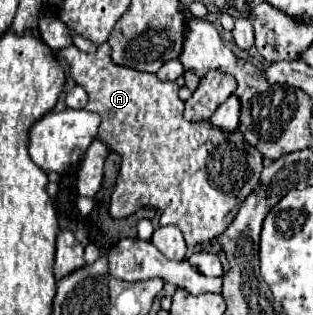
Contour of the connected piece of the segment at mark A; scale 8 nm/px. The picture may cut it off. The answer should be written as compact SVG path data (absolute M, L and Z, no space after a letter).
M107 43L99 45L95 53L85 53L71 45L61 49L59 55L67 59L75 83L85 87L89 93L89 103L85 109L101 115L97 139L121 155L121 171L111 195L111 215L121 219L135 213L137 207L147 205L161 211L161 225L177 225L181 229L187 247L217 239L233 223L247 195L259 185L263 171L261 153L243 139L241 131L227 133L215 127L211 121L185 121L183 101L177 97L179 85L173 81L159 81L155 73L141 73L113 65Z

